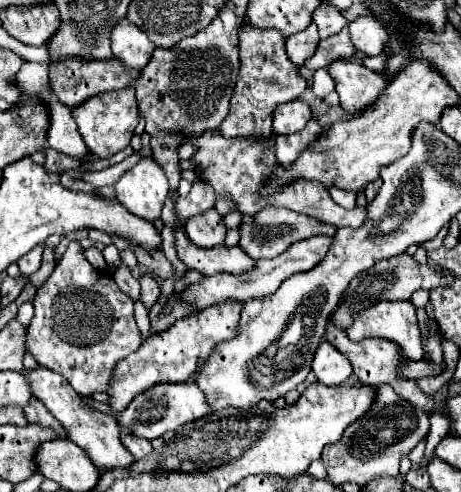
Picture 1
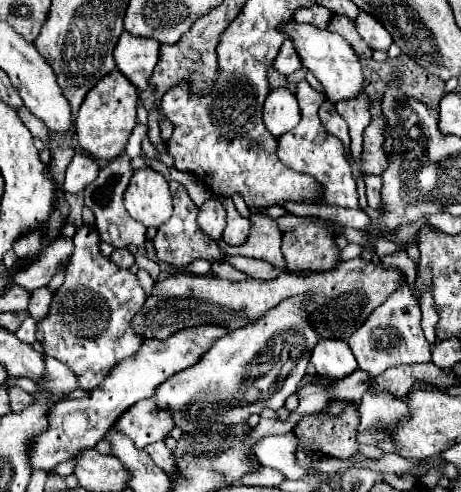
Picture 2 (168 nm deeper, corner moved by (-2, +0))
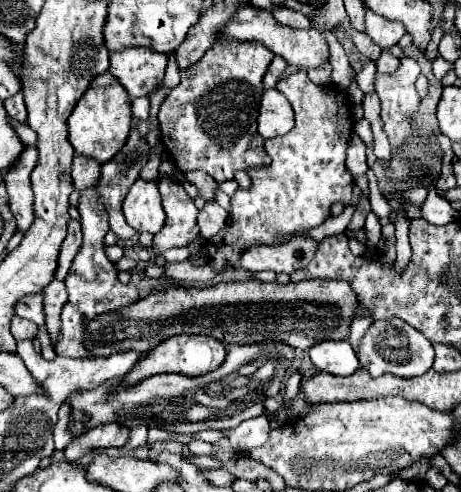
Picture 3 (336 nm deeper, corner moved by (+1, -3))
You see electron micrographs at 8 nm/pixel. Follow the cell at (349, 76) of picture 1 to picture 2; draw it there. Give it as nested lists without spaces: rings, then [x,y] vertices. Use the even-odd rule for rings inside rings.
[[[293,20],[283,22],[279,30],[283,30],[291,38],[303,66],[315,74],[315,78],[321,82],[321,86],[325,88],[325,94],[333,104],[339,100],[353,98],[363,90],[363,72],[361,72],[359,58],[353,52],[353,48],[347,44],[347,40],[343,40],[343,36],[329,30],[315,28],[311,24],[299,24]]]

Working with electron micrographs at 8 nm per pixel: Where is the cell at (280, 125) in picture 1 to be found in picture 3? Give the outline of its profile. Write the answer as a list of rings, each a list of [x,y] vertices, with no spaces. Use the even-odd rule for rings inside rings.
[[[266,89],[258,113],[258,133],[264,139],[286,135],[294,127],[294,111],[278,89]]]

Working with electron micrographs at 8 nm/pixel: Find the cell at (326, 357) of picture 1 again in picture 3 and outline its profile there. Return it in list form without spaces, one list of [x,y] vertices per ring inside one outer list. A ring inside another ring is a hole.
[[[324,341],[312,347],[308,353],[310,353],[312,363],[320,371],[330,373],[330,375],[348,377],[360,367],[356,353],[348,341]]]

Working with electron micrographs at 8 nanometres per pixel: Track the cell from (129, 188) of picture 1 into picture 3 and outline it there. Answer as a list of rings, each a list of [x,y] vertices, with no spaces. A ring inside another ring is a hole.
[[[136,179],[124,199],[122,211],[130,227],[134,227],[136,231],[158,233],[164,227],[166,213],[162,209],[162,199],[156,181]]]

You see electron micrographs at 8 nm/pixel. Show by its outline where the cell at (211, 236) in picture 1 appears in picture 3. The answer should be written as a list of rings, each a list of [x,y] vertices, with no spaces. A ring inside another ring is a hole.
[[[216,201],[206,203],[200,213],[198,213],[198,227],[200,227],[200,237],[204,241],[210,241],[224,225],[228,219],[228,211],[224,211]]]

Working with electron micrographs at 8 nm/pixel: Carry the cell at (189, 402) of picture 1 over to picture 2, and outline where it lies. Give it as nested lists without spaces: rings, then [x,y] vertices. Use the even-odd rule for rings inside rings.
[[[147,398],[147,400],[141,400],[139,404],[133,404],[113,424],[113,428],[129,436],[137,448],[145,448],[147,444],[167,438],[173,426],[175,424],[173,424],[171,412],[161,412],[155,406],[155,398]]]

